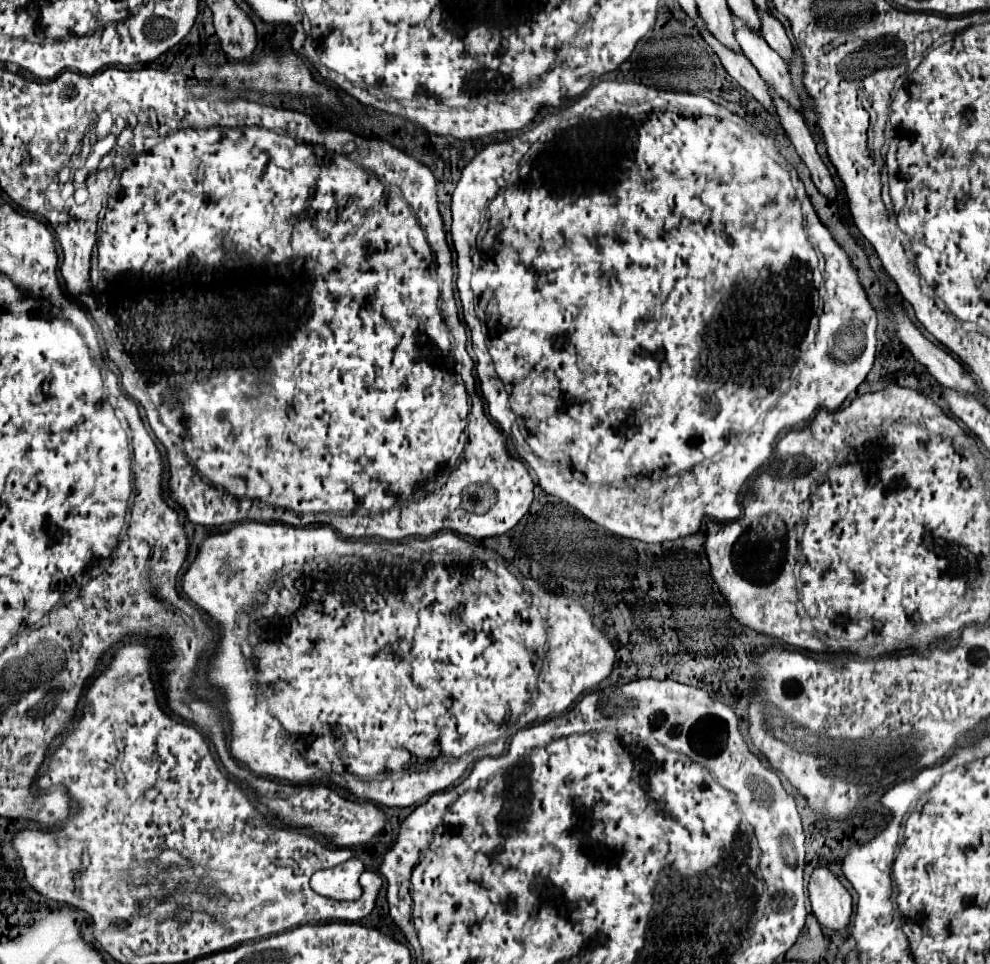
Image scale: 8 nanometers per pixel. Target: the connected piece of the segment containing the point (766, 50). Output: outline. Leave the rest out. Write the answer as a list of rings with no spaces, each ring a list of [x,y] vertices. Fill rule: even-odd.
[[[731,13],[731,17],[735,21],[735,39],[739,41],[741,51],[751,59],[751,63],[755,65],[759,75],[767,83],[771,83],[775,87],[775,91],[789,101],[791,107],[801,109],[801,101],[799,101],[799,95],[795,93],[795,89],[791,87],[789,69],[787,69],[785,61],[767,45],[767,41],[759,33],[755,33],[753,29],[747,29],[747,25],[743,25],[743,21],[739,21],[739,17],[735,17],[735,13]]]

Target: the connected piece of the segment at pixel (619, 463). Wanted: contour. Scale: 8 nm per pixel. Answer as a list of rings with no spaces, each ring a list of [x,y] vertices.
[[[601,81],[593,87],[589,87],[577,101],[557,113],[545,115],[539,123],[535,123],[531,129],[521,131],[517,135],[507,135],[503,139],[495,139],[487,143],[463,169],[461,179],[453,191],[453,201],[451,201],[451,215],[453,215],[453,225],[451,225],[451,235],[453,235],[453,247],[455,247],[457,274],[457,289],[462,303],[463,319],[467,325],[479,325],[479,321],[485,325],[485,339],[473,339],[473,351],[476,360],[477,377],[479,377],[480,392],[488,405],[488,413],[492,420],[497,421],[501,427],[501,433],[511,439],[515,455],[535,471],[539,479],[539,487],[549,493],[559,497],[561,501],[569,503],[577,511],[581,511],[587,519],[593,523],[609,529],[611,533],[619,537],[631,537],[639,539],[643,543],[663,543],[663,541],[675,541],[679,537],[693,535],[701,529],[703,519],[711,519],[717,523],[733,521],[741,515],[743,509],[743,487],[745,483],[759,473],[759,469],[771,459],[775,451],[777,435],[781,431],[789,429],[799,429],[809,425],[813,415],[817,415],[821,409],[825,411],[835,411],[841,407],[841,403],[863,383],[867,373],[871,371],[873,359],[875,359],[875,329],[878,326],[877,315],[867,299],[865,289],[859,283],[859,277],[855,269],[851,267],[845,251],[835,243],[831,233],[821,225],[821,221],[815,215],[815,209],[811,204],[803,182],[798,178],[796,170],[792,167],[792,174],[785,164],[785,158],[780,154],[775,141],[767,141],[763,137],[764,129],[756,124],[756,117],[753,114],[737,115],[707,97],[693,95],[693,93],[675,93],[675,91],[659,91],[655,87],[639,85],[639,83],[619,83],[619,81]]]

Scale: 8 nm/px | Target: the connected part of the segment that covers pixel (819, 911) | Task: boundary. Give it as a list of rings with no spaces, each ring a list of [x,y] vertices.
[[[815,869],[809,881],[809,901],[813,915],[825,929],[847,929],[853,911],[851,895],[829,869]]]

